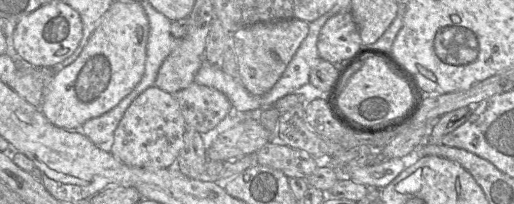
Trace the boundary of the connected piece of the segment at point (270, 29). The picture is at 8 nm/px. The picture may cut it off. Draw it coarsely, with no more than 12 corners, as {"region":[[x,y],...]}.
{"region":[[299,19],[232,34],[239,80],[255,96],[279,80],[309,31]]}

